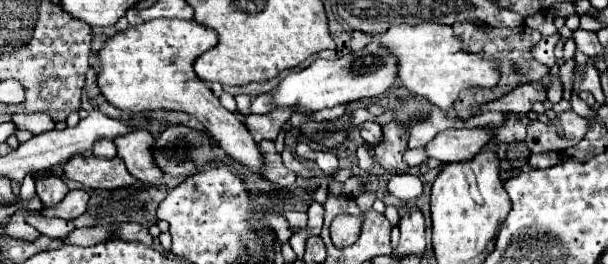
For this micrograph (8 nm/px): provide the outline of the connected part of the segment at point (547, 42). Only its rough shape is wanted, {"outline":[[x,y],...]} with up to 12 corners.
{"outline":[[543,37],[531,55],[539,63],[557,63],[555,45],[559,37]]}

